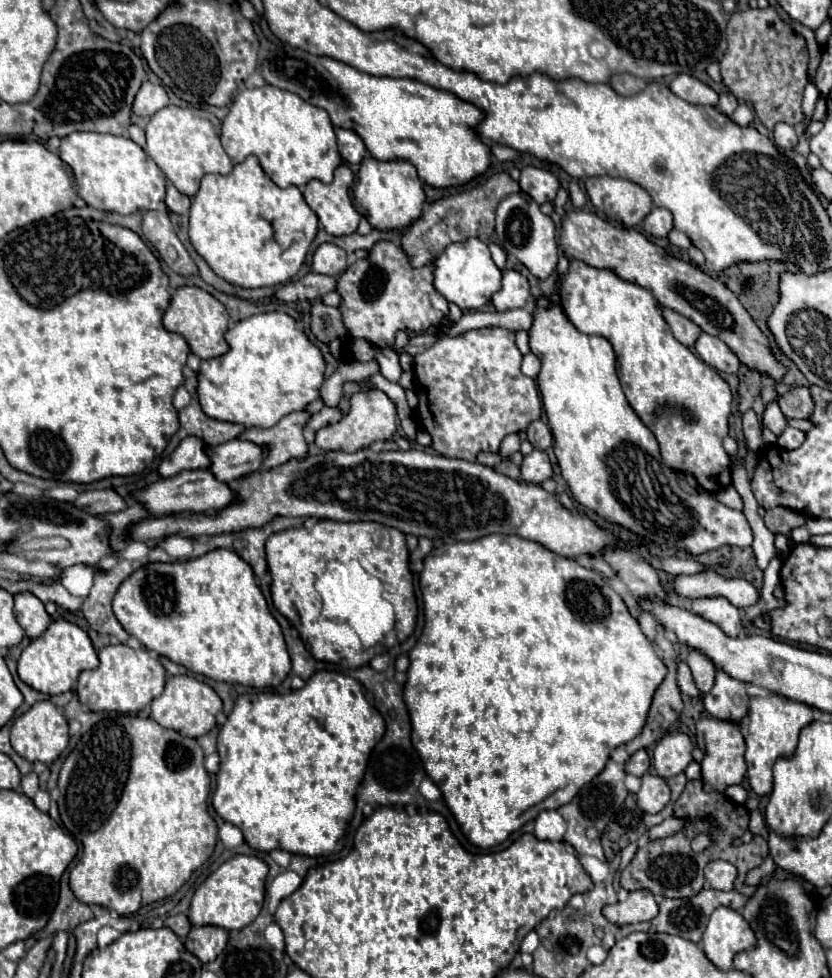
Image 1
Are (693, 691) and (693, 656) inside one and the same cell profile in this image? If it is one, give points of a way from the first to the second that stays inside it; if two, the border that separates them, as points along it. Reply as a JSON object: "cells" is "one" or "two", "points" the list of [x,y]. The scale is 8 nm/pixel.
{"cells":"two","points":[[684,659],[691,669],[696,687],[703,694]]}

